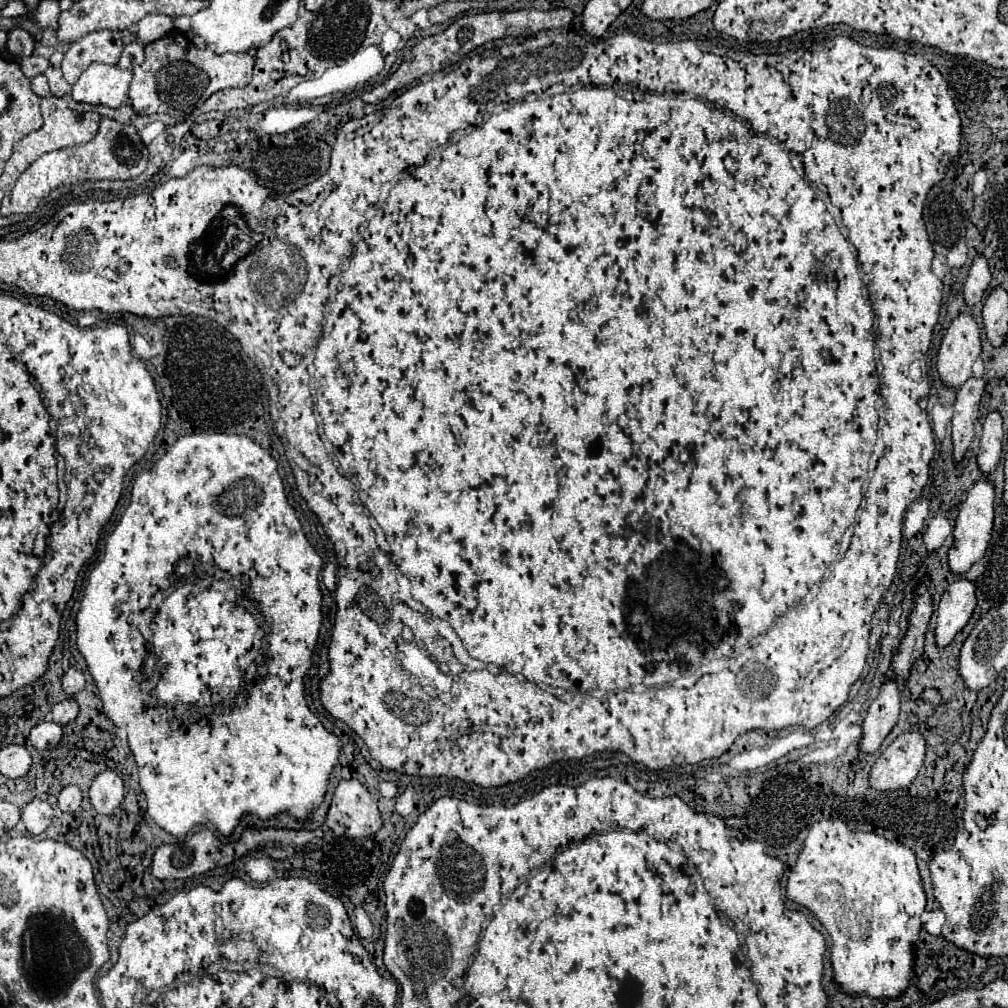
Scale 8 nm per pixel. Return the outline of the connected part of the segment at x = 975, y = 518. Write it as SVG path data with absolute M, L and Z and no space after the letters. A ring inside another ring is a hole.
M980 478L966 494L966 500L960 504L956 528L954 528L954 544L948 552L948 564L954 574L964 574L974 562L978 562L992 538L992 526L994 526L994 486L990 480Z

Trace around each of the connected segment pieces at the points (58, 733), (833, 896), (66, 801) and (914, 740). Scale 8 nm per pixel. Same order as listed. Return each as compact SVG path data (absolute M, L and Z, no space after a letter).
M40 722L30 732L30 742L36 750L50 750L62 738L62 726L56 722Z
M840 820L816 822L790 870L786 896L788 900L814 912L814 916L828 930L832 938L830 962L834 982L844 994L864 994L868 998L888 1000L906 992L910 980L914 978L916 942L922 930L920 916L926 910L926 892L916 866L916 856L910 848L886 840L874 832L852 832Z
M66 786L58 796L58 808L62 812L76 812L82 804L82 792L78 786Z
M902 732L876 760L870 770L870 786L876 790L906 788L918 774L926 752L922 732Z

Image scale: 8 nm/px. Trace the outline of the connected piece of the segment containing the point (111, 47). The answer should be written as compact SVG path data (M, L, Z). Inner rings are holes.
M96 30L92 34L86 34L78 42L70 44L62 60L62 74L70 84L74 84L92 62L118 64L122 48L124 42L120 38L120 32Z

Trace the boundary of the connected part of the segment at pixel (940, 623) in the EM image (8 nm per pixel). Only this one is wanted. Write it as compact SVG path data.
M960 578L948 586L938 604L936 644L946 646L960 632L976 608L976 584Z

